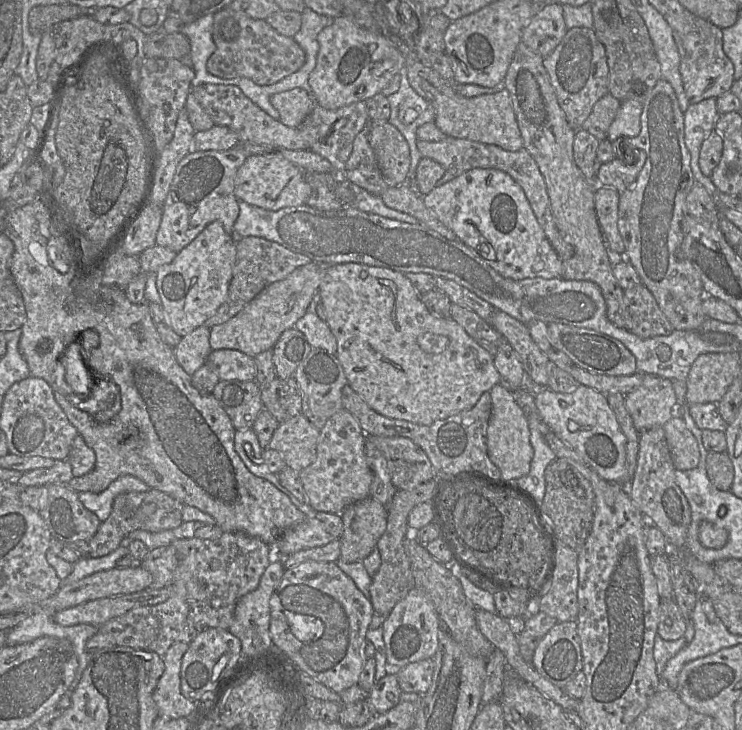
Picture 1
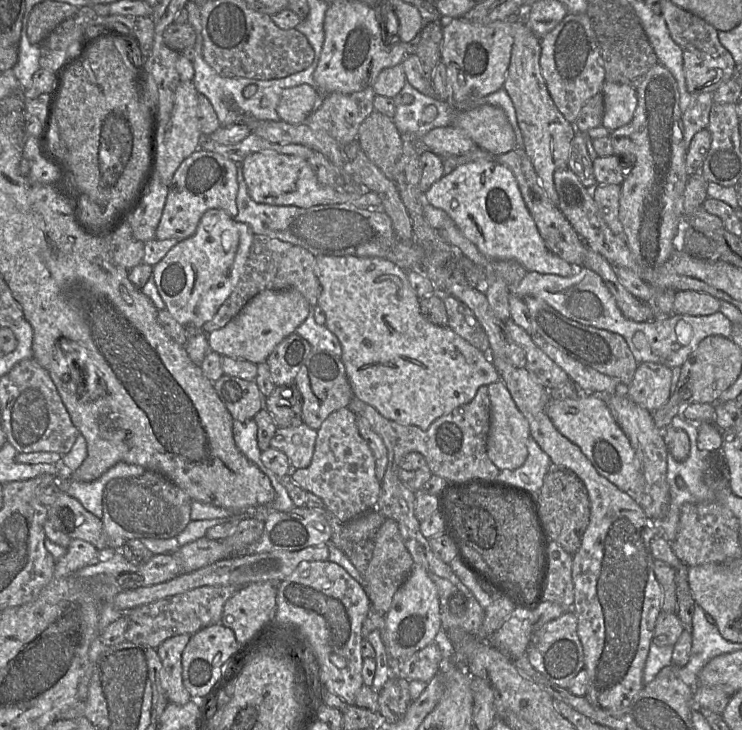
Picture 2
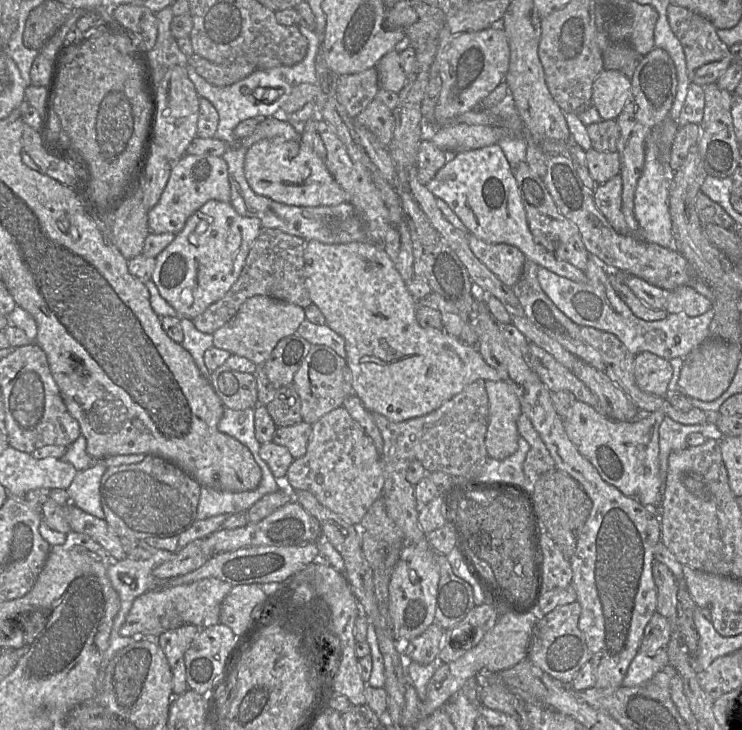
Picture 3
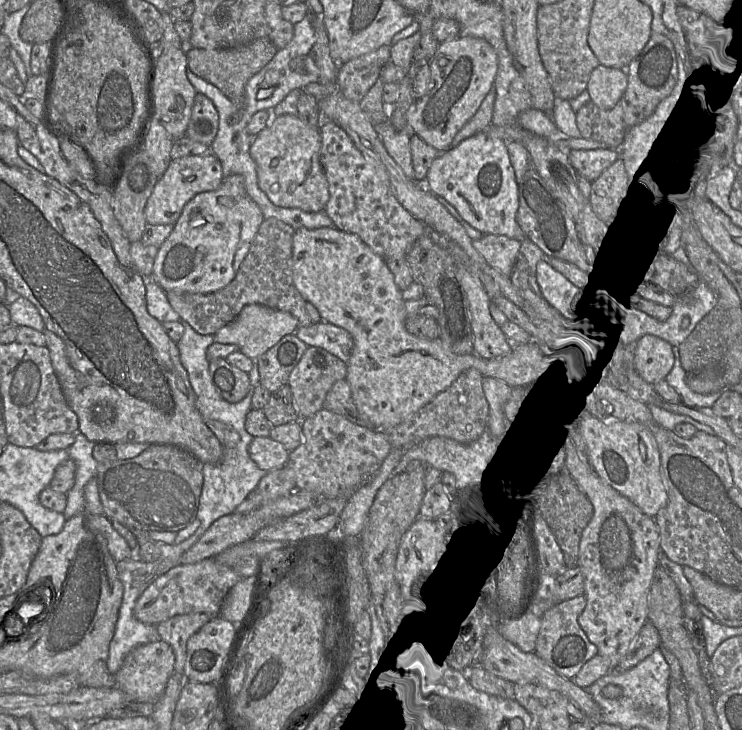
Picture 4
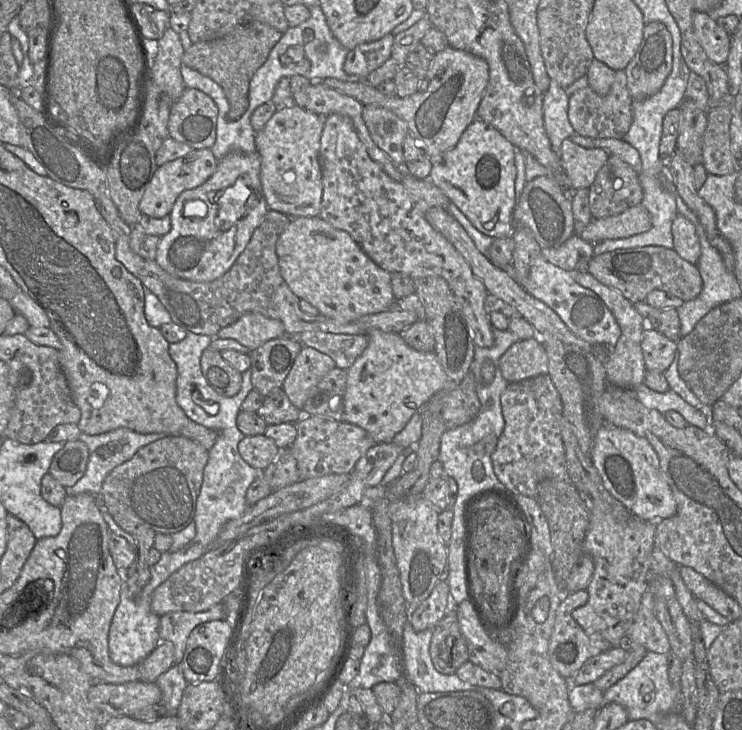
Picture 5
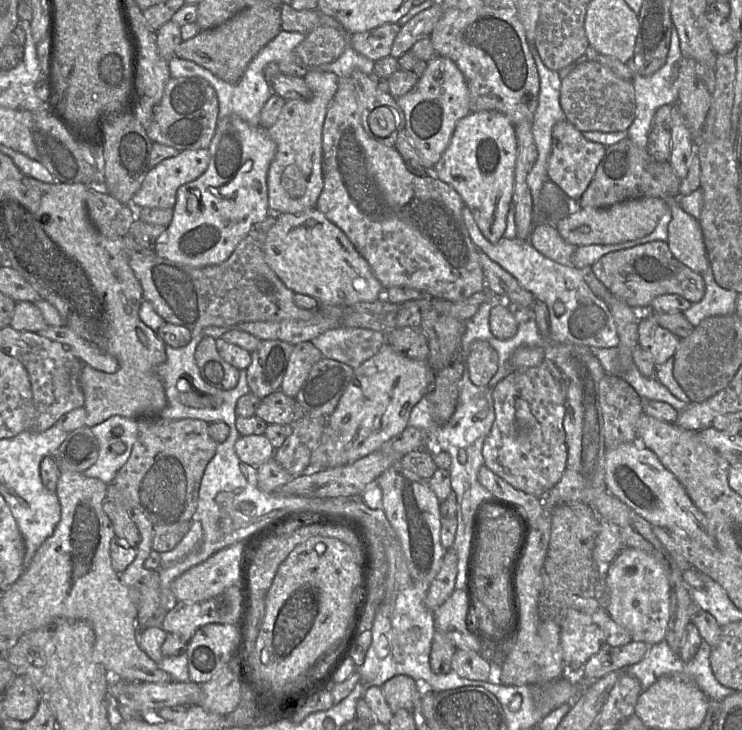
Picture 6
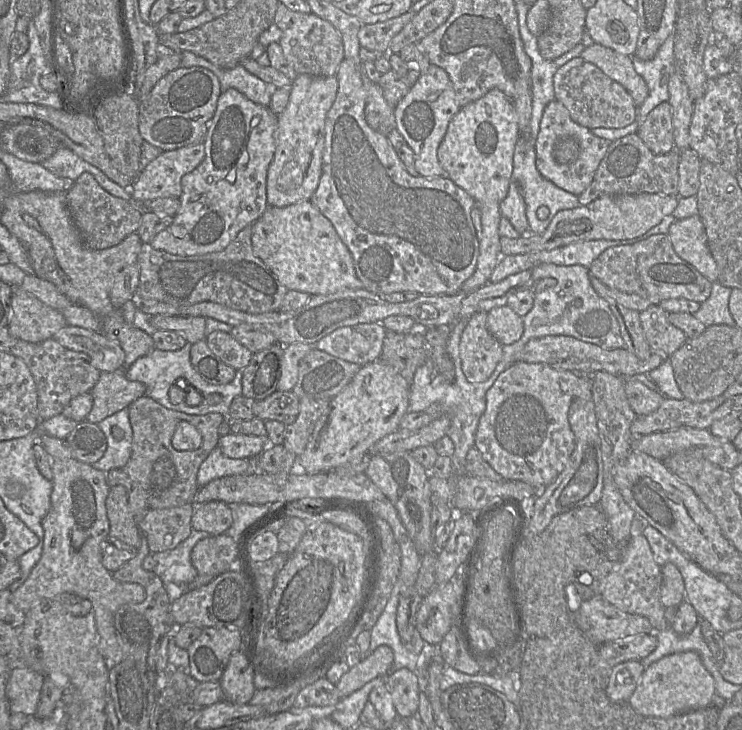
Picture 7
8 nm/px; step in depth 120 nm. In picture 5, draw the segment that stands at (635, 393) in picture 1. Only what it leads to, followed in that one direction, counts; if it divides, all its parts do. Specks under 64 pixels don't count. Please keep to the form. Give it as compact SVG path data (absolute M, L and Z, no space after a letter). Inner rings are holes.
M648 326L643 330L641 347L646 370L664 373L673 362L677 341Z

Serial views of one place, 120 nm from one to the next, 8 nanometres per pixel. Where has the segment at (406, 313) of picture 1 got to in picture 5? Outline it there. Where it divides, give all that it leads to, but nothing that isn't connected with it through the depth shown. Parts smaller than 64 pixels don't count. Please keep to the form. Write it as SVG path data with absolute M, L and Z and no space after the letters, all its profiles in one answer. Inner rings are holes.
M320 216L292 218L279 236L276 253L281 276L290 290L299 298L310 302L319 313L347 323L358 318L383 312L395 301L391 288L391 274L375 264L346 231L337 229ZM374 328L367 335L366 349L347 369L344 421L363 428L376 444L391 442L413 414L425 405L434 394L442 390L447 376L434 352L420 352L411 348L399 333L388 333ZM536 334L513 344L500 358L499 367L509 383L548 374L548 357L541 338Z

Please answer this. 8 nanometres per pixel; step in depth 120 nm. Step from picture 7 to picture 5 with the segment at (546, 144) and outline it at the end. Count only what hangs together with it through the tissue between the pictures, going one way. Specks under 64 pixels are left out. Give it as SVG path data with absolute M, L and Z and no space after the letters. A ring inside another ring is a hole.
M566 138L561 143L560 160L569 180L569 195L581 188L589 188L609 154L601 148L584 148Z

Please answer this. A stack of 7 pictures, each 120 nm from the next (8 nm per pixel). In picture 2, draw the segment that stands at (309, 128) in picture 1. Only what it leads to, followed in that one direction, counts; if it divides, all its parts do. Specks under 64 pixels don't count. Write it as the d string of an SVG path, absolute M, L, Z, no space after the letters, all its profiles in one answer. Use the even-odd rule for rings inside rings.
M372 86L351 94L331 93L324 95L320 107L313 110L304 123L313 130L327 132L333 137L338 145L343 148L352 141L357 140L360 124L373 110L375 93Z

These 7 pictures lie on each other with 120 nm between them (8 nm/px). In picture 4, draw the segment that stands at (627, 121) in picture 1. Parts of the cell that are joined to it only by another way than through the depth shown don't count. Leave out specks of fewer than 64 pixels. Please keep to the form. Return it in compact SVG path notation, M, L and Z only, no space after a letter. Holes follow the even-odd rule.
M599 64L591 73L587 91L598 108L610 110L621 101L627 85L628 76L625 70Z

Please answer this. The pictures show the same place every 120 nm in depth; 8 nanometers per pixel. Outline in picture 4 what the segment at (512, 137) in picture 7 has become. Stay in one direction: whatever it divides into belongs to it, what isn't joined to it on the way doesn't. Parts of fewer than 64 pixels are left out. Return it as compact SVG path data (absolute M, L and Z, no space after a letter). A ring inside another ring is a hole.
M481 131L456 147L440 152L429 168L425 187L435 196L443 197L482 234L503 235L520 242L526 238L516 221L519 187L510 163L507 142Z

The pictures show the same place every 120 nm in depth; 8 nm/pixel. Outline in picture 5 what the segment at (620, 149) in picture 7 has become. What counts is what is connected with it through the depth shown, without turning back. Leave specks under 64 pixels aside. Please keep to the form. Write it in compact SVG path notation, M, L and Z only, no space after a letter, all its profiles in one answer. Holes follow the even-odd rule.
M609 155L588 189L593 218L621 214L643 199L639 173L616 155Z

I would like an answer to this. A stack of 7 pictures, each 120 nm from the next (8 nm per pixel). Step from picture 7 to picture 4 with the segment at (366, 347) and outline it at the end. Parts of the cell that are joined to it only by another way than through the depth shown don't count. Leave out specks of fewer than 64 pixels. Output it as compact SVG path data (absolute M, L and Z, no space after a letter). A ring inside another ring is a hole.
M321 321L300 326L295 334L307 346L321 347L346 364L350 359L354 342L351 334L344 328Z

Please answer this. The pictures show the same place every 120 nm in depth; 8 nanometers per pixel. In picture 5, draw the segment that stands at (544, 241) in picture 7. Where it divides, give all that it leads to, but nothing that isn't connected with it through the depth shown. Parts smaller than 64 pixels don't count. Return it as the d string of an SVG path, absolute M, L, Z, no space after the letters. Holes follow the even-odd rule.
M638 204L621 214L593 218L579 237L591 244L610 239L627 238L648 231L652 226L651 216L647 209Z

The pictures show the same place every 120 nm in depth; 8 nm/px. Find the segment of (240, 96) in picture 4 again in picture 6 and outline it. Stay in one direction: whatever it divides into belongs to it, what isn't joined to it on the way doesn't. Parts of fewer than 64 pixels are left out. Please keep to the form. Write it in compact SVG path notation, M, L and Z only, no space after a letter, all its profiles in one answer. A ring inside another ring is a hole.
M259 2L243 9L223 24L182 41L174 55L198 64L227 83L236 84L260 50L279 34L281 24L281 6Z

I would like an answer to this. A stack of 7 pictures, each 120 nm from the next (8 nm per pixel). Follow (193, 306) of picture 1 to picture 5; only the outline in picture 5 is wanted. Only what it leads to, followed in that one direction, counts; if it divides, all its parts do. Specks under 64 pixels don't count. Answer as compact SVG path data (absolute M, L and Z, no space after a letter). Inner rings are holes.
M231 151L218 161L215 172L202 185L184 190L170 212L171 229L160 238L155 261L169 274L193 282L210 282L224 275L249 243L269 208L260 180L261 159L258 152Z

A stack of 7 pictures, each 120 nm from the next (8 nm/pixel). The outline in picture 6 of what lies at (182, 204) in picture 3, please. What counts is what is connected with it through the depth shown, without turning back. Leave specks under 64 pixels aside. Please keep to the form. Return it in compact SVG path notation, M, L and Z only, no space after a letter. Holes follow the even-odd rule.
M208 149L183 150L163 160L150 168L133 203L140 208L173 208L178 188L201 176L209 162Z

